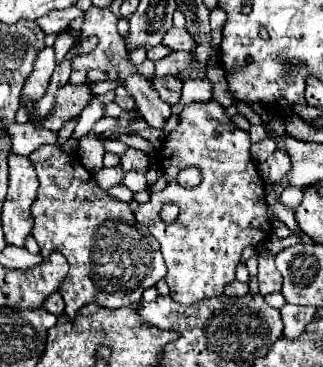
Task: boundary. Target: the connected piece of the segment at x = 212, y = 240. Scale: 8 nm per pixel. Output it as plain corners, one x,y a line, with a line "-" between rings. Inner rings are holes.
213,98
207,102
189,102
179,116
181,116
179,128
171,132
171,136
163,142
163,148
159,152
161,168
165,170
171,182
159,194
151,194
149,204
141,204
141,208
135,212
135,218
137,222
145,224
149,232
155,236
155,240
161,244
161,254
167,264
165,282
169,284
169,296
175,302
181,302
183,306
191,306
205,298
223,294
223,286
235,280
235,266
239,264
241,250
245,246
253,246
267,240
267,236
271,234
271,222
267,220
265,184
249,154
251,148
249,132
237,128
231,122
231,116
227,116
225,108
-
187,166
195,166
203,174
203,182
191,190
175,182
175,176
-
167,202
179,206
179,216
171,224
163,222
163,218
159,216
163,204

